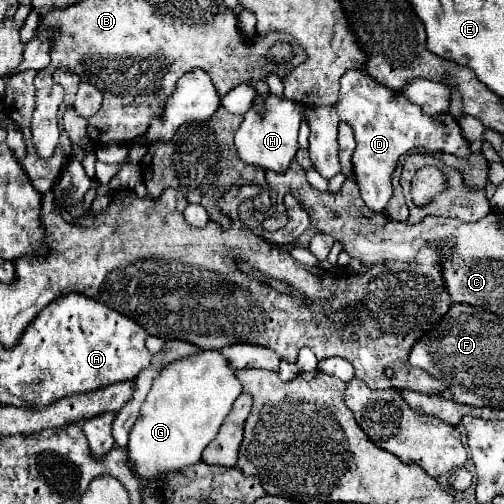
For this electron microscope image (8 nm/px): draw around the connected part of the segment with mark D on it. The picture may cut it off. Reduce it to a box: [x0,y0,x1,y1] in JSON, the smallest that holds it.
[337,71,471,213]

